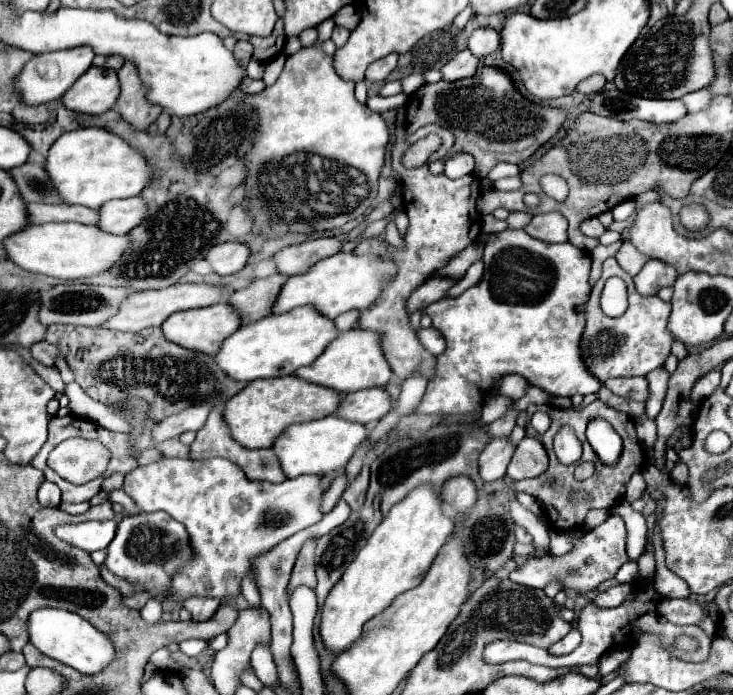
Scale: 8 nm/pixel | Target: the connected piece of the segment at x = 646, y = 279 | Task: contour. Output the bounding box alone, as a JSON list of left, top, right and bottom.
[634,260,676,296]

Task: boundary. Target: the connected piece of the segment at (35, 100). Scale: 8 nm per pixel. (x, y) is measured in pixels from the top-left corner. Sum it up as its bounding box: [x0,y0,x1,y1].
[14,46,94,106]

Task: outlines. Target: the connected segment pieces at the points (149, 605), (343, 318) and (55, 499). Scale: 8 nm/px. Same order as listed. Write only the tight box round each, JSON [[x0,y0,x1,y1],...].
[[140,599,162,623],[334,310,358,332],[38,480,60,506]]

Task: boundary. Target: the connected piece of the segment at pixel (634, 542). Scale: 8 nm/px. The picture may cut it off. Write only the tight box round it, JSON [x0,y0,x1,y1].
[610,500,648,560]

